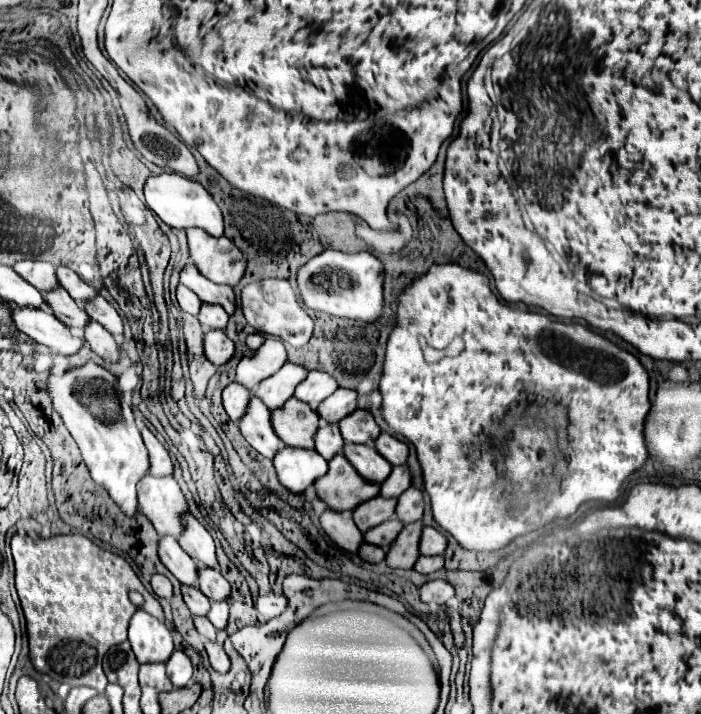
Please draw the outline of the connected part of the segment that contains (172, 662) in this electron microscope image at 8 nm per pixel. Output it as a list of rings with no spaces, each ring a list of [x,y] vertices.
[[[175,650],[171,654],[171,658],[167,660],[167,676],[171,678],[173,686],[175,688],[185,686],[191,680],[191,674],[193,674],[193,664],[191,664],[189,656],[181,650]]]

